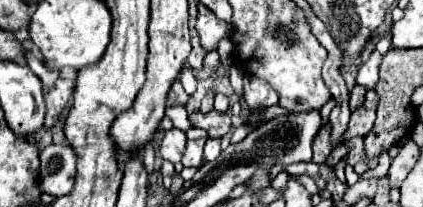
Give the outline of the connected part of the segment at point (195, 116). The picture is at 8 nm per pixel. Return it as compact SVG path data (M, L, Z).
M211 110L207 114L191 112L189 122L193 128L205 130L209 134L209 138L223 138L231 130L231 116L227 112L221 114L217 110Z

